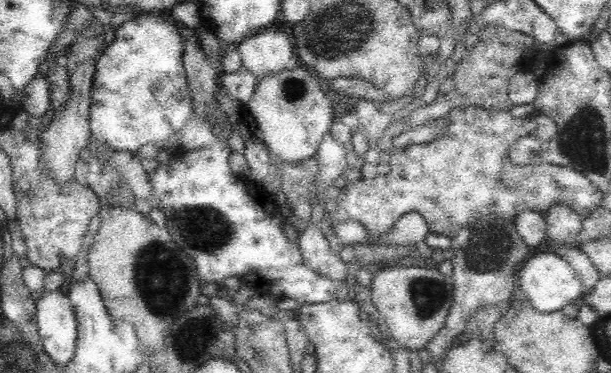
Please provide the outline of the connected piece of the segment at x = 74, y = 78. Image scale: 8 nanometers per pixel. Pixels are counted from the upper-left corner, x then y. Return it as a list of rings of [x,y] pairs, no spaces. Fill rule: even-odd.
[[[96,18],[76,37],[76,41],[66,48],[63,64],[68,69],[70,82],[69,102],[55,110],[55,116],[49,127],[41,128],[41,153],[44,156],[47,171],[56,181],[74,179],[76,161],[90,145],[90,113],[93,93],[93,79],[96,73],[97,59],[106,47],[104,43],[103,24]]]

